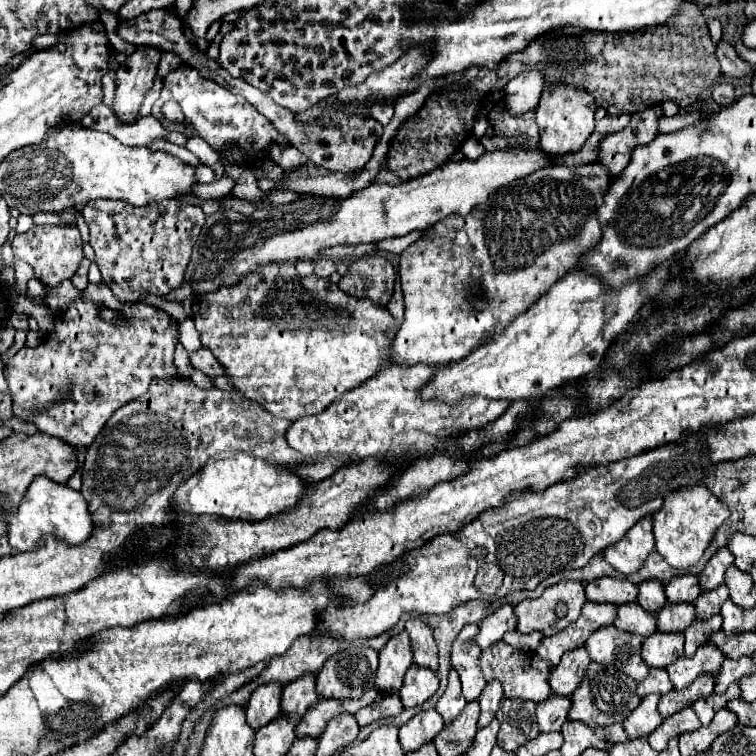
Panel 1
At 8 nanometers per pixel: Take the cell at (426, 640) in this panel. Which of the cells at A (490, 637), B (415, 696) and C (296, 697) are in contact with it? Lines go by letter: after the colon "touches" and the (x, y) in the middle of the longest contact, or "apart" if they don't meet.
A: apart
B: touches (424, 666)
C: apart

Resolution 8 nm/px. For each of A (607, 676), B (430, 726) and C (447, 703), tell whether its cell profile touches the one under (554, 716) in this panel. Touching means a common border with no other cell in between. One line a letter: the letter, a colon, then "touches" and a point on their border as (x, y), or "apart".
A: touches (570, 707)
B: apart
C: apart

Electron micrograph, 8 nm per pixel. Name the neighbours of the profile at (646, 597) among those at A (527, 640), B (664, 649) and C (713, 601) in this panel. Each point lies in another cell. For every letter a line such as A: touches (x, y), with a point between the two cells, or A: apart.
A: apart
B: apart
C: apart

